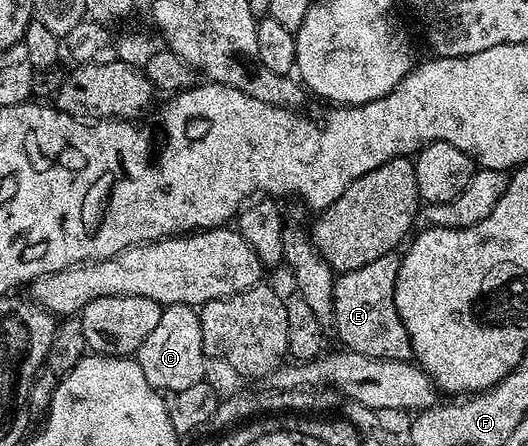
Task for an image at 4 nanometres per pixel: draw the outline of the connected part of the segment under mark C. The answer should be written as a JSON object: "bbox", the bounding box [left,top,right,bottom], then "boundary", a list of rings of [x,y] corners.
{"bbox":[136,306,208,392],"boundary":[[[192,306],[165,307],[160,316],[160,324],[156,324],[156,328],[152,328],[152,333],[148,335],[148,340],[144,340],[144,344],[138,350],[136,361],[140,364],[148,384],[152,384],[155,390],[159,392],[183,390],[184,388],[189,388],[192,384],[203,381],[207,377],[206,365],[208,365],[208,359],[204,352],[198,315],[199,311]]]}

